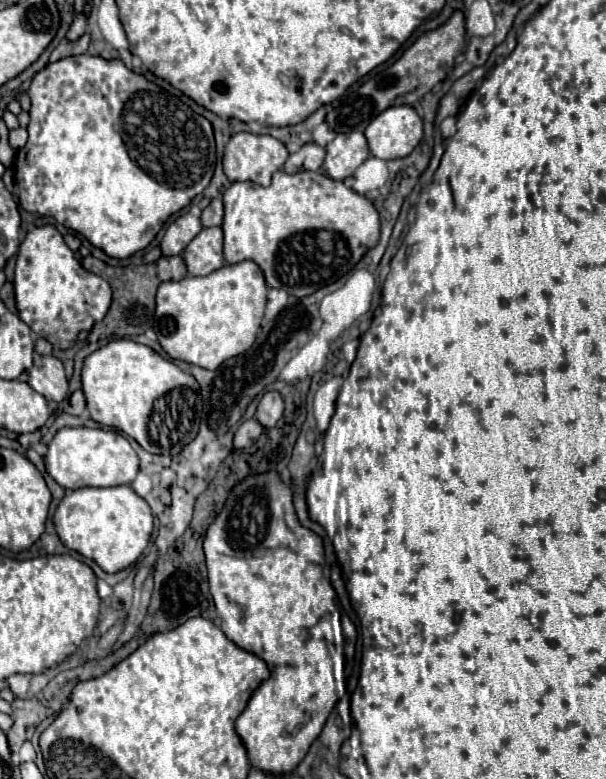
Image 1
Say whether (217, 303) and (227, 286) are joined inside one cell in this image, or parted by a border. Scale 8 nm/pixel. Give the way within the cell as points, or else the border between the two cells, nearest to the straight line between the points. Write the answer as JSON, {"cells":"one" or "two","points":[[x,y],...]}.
{"cells":"one","points":[[221,294]]}

